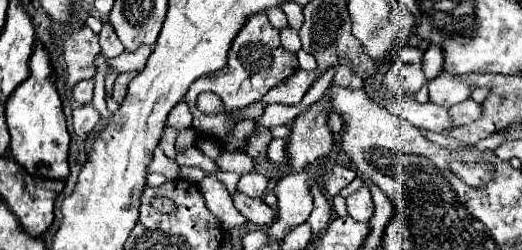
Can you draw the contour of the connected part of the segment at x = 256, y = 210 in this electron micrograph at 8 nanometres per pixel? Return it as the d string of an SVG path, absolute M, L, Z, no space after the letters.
M236 193L232 197L234 201L234 207L248 219L252 221L254 225L262 227L262 225L270 225L274 219L276 219L276 211L270 209L262 199L252 199L252 197L246 197L242 193Z

